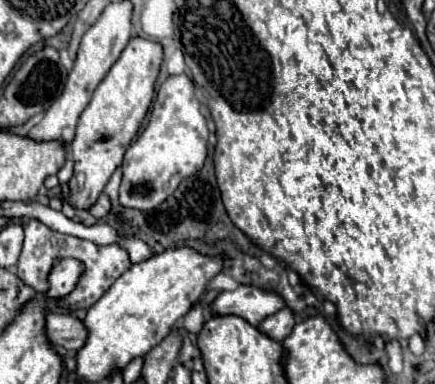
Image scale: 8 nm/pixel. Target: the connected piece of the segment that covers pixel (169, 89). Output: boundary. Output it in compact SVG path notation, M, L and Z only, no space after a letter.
M186 75L168 77L152 103L152 113L146 129L130 143L122 161L120 205L136 209L156 209L168 195L174 193L184 177L194 175L206 161L208 127L200 113L200 103L194 93L194 83Z

